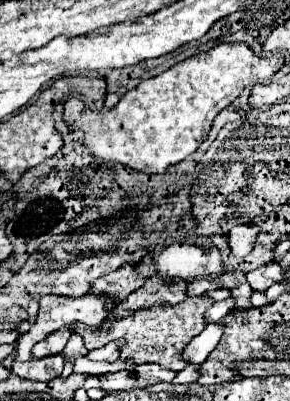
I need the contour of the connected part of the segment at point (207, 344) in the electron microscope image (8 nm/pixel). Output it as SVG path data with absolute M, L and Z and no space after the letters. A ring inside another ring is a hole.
M209 323L197 337L191 339L191 343L183 351L183 357L189 363L197 363L197 365L203 363L207 355L217 347L223 331L225 331L223 323Z

